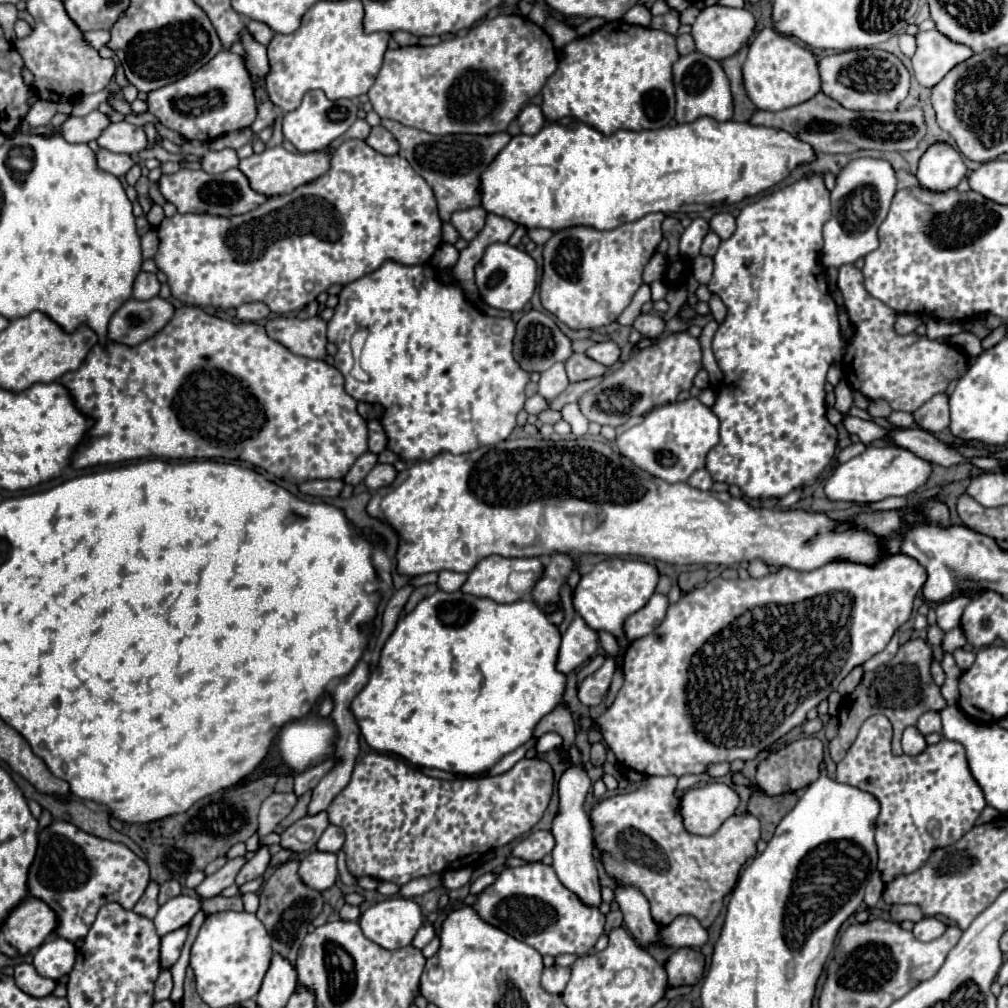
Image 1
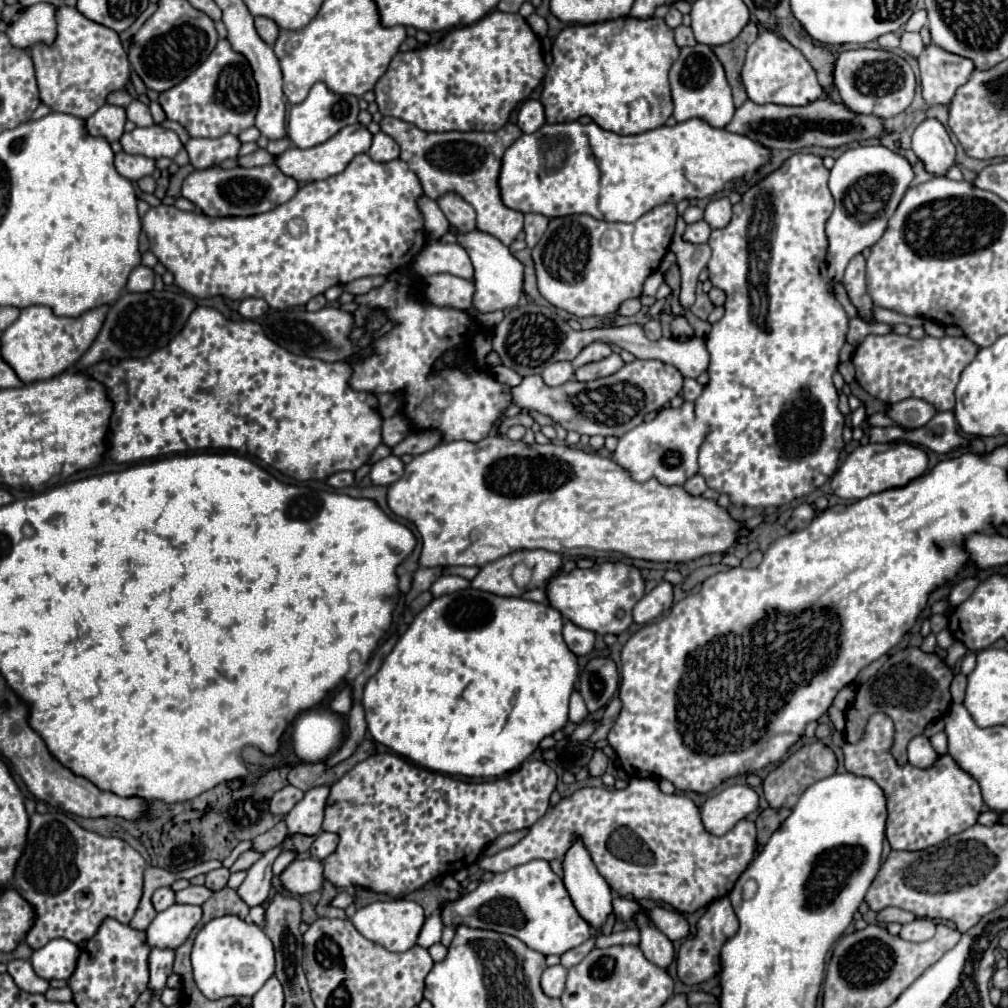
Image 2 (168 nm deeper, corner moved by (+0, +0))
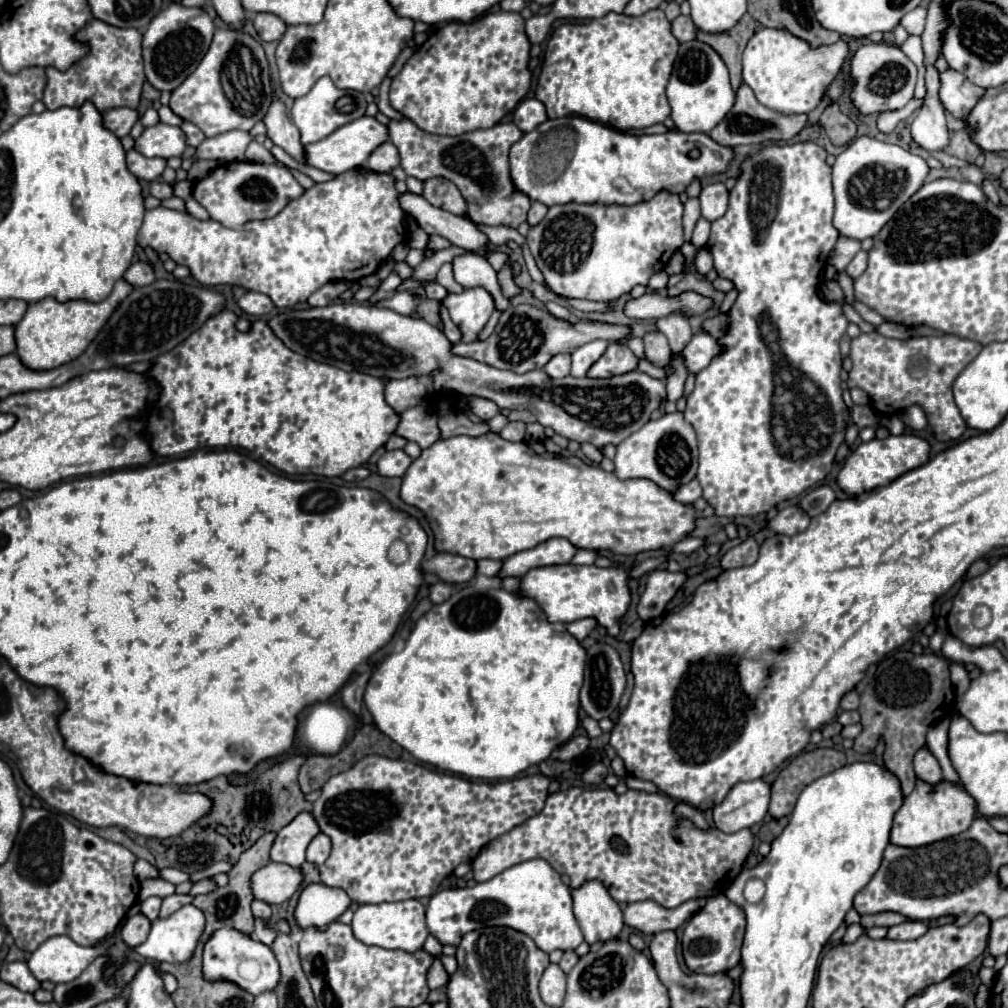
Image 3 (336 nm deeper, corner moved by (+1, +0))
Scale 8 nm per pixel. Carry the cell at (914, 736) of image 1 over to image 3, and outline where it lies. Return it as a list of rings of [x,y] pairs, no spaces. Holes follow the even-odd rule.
[[[925,747],[919,749],[915,759],[913,759],[913,763],[915,763],[915,773],[917,773],[917,777],[921,781],[925,781],[929,785],[937,785],[937,783],[943,781],[941,767],[939,767],[937,759],[931,755],[929,749],[925,749]]]

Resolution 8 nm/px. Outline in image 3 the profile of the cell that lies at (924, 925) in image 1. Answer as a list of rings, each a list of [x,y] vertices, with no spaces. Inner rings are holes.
[[[905,921],[901,925],[889,927],[887,939],[917,939],[927,931],[927,925],[923,921]]]

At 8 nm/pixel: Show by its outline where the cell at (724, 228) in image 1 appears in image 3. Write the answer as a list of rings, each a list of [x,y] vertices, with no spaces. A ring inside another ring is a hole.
[[[711,183],[701,189],[699,201],[701,201],[701,213],[705,219],[715,221],[727,211],[727,189],[723,183]]]

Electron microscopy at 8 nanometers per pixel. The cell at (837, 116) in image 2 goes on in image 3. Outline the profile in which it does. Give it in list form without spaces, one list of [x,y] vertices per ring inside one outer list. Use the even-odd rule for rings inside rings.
[[[741,83],[737,95],[735,95],[735,105],[733,109],[727,113],[727,117],[709,133],[711,139],[715,139],[719,145],[725,147],[735,147],[735,145],[759,145],[759,143],[785,143],[791,137],[795,137],[807,123],[807,115],[781,115],[777,111],[771,111],[769,107],[761,105],[755,99],[755,93],[751,91],[751,87],[747,87],[745,83]]]

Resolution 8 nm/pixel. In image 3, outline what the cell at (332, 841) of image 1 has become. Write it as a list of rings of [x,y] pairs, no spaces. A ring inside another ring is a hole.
[[[319,833],[307,847],[307,861],[315,863],[315,865],[323,865],[325,859],[331,853],[331,839],[323,833]]]

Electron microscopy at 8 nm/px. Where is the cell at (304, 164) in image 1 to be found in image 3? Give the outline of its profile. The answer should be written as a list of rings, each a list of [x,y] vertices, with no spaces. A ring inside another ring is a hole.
[[[359,117],[343,127],[339,127],[337,131],[333,131],[327,139],[323,141],[317,141],[313,145],[305,145],[305,153],[307,153],[307,163],[311,167],[317,167],[317,169],[323,169],[327,173],[345,173],[345,171],[351,171],[355,167],[361,167],[369,155],[379,147],[383,145],[385,141],[389,139],[389,131],[383,123],[379,123],[375,117]]]

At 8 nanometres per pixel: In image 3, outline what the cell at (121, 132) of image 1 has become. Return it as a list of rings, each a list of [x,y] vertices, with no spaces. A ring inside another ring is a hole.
[[[157,123],[153,127],[147,127],[143,135],[135,141],[135,149],[145,157],[179,157],[187,143],[185,133],[181,127],[171,127],[165,123]]]

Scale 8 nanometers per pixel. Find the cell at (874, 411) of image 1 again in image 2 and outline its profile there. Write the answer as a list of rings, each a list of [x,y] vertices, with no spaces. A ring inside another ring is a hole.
[[[904,399],[886,409],[886,415],[904,429],[918,429],[936,415],[936,407],[922,399]]]

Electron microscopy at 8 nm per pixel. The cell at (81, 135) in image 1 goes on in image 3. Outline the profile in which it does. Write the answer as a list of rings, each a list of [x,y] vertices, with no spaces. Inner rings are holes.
[[[117,107],[117,109],[109,109],[103,113],[103,123],[109,131],[113,131],[119,139],[129,135],[131,127],[135,125],[135,121],[139,119],[137,109],[129,109],[129,107]]]

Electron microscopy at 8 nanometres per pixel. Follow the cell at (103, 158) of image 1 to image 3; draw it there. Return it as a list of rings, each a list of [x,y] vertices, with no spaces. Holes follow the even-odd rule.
[[[129,151],[127,153],[127,167],[129,171],[137,177],[137,179],[145,179],[145,181],[155,181],[157,177],[161,177],[163,169],[167,167],[167,161],[165,159],[159,159],[159,157],[145,157],[145,155],[139,155],[137,151]]]

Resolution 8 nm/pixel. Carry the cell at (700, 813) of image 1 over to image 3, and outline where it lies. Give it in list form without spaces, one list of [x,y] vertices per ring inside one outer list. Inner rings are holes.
[[[765,779],[737,783],[725,801],[713,809],[715,827],[723,833],[737,833],[741,829],[761,823],[771,801],[771,785]]]

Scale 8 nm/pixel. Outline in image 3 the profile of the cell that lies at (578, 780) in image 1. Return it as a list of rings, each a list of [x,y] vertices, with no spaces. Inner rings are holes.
[[[587,881],[571,891],[575,919],[589,945],[611,941],[623,929],[623,913],[609,891],[599,881]]]

